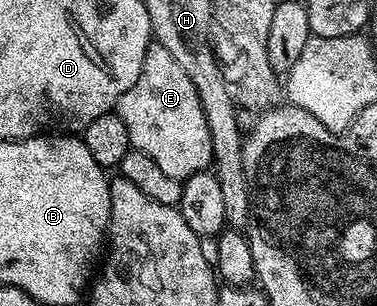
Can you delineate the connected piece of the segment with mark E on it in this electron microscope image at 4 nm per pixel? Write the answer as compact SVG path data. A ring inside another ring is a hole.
M150 42L139 78L123 97L119 97L115 114L127 125L130 148L147 153L163 173L184 181L195 173L210 170L213 162L211 129L207 129L203 105L199 105L199 95L195 85L191 85L191 77L179 69L175 57L171 57L161 43Z

